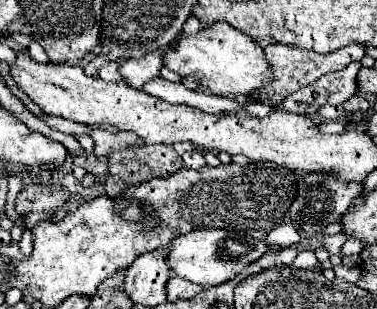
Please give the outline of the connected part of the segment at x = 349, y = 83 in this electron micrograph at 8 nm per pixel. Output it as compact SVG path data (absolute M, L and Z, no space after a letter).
M352 62L340 72L324 74L314 84L290 94L282 102L282 110L290 114L316 114L324 104L346 102L358 91L356 77L361 67L360 62Z

